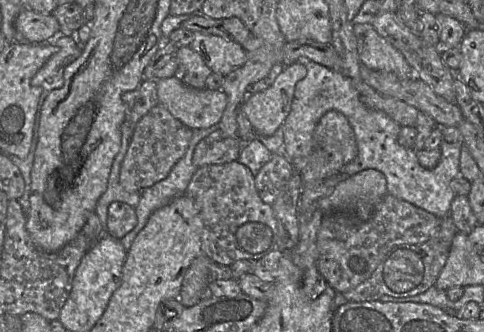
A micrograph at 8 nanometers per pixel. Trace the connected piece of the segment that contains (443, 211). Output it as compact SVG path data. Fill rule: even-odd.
M301 57L298 62L306 66L307 75L296 84L291 111L283 124L283 153L293 164L295 172L304 167L306 159L313 151L314 132L318 121L329 110L336 110L347 118L355 133L357 144L356 157L339 173L354 175L366 169L377 169L386 177L389 194L437 217L450 215L451 203L456 196L450 187L450 182L460 175L459 158L462 143L449 143L442 139L439 146L441 157L437 166L426 169L420 165L414 148L406 148L399 144L398 135L401 126L385 112L366 106L349 78L340 71L306 57Z

